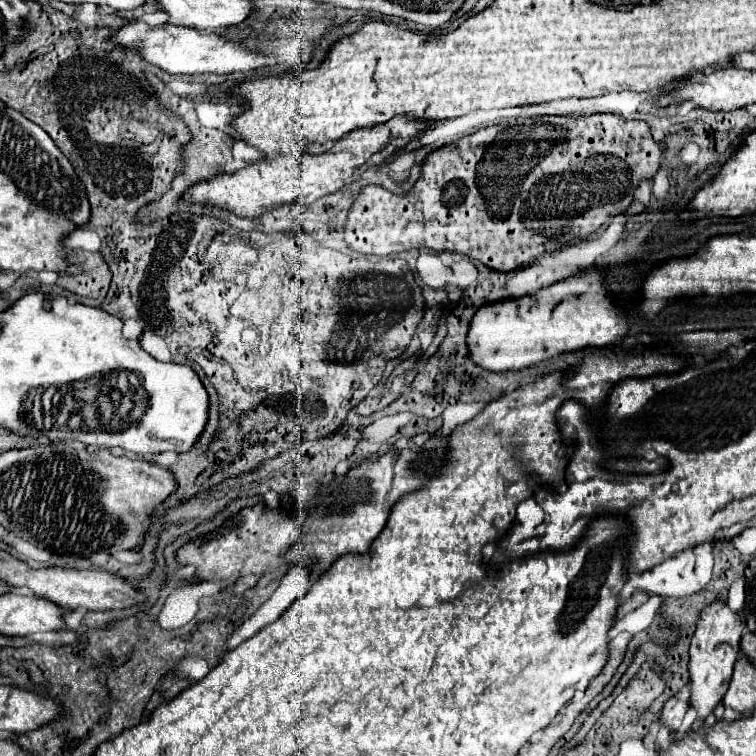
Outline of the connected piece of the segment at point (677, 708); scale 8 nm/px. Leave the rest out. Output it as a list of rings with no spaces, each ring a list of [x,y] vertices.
[[[672,697],[672,699],[666,701],[666,705],[664,705],[664,709],[662,709],[660,717],[658,717],[658,723],[668,727],[674,733],[680,727],[682,717],[684,717],[686,711],[688,711],[688,703],[680,701],[678,697]]]

